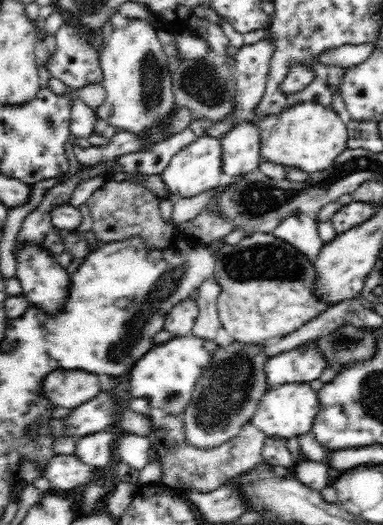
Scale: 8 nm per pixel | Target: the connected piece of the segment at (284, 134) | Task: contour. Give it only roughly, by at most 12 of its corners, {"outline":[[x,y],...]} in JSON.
{"outline":[[306,102],[255,121],[260,154],[312,175],[348,149],[332,108]]}

